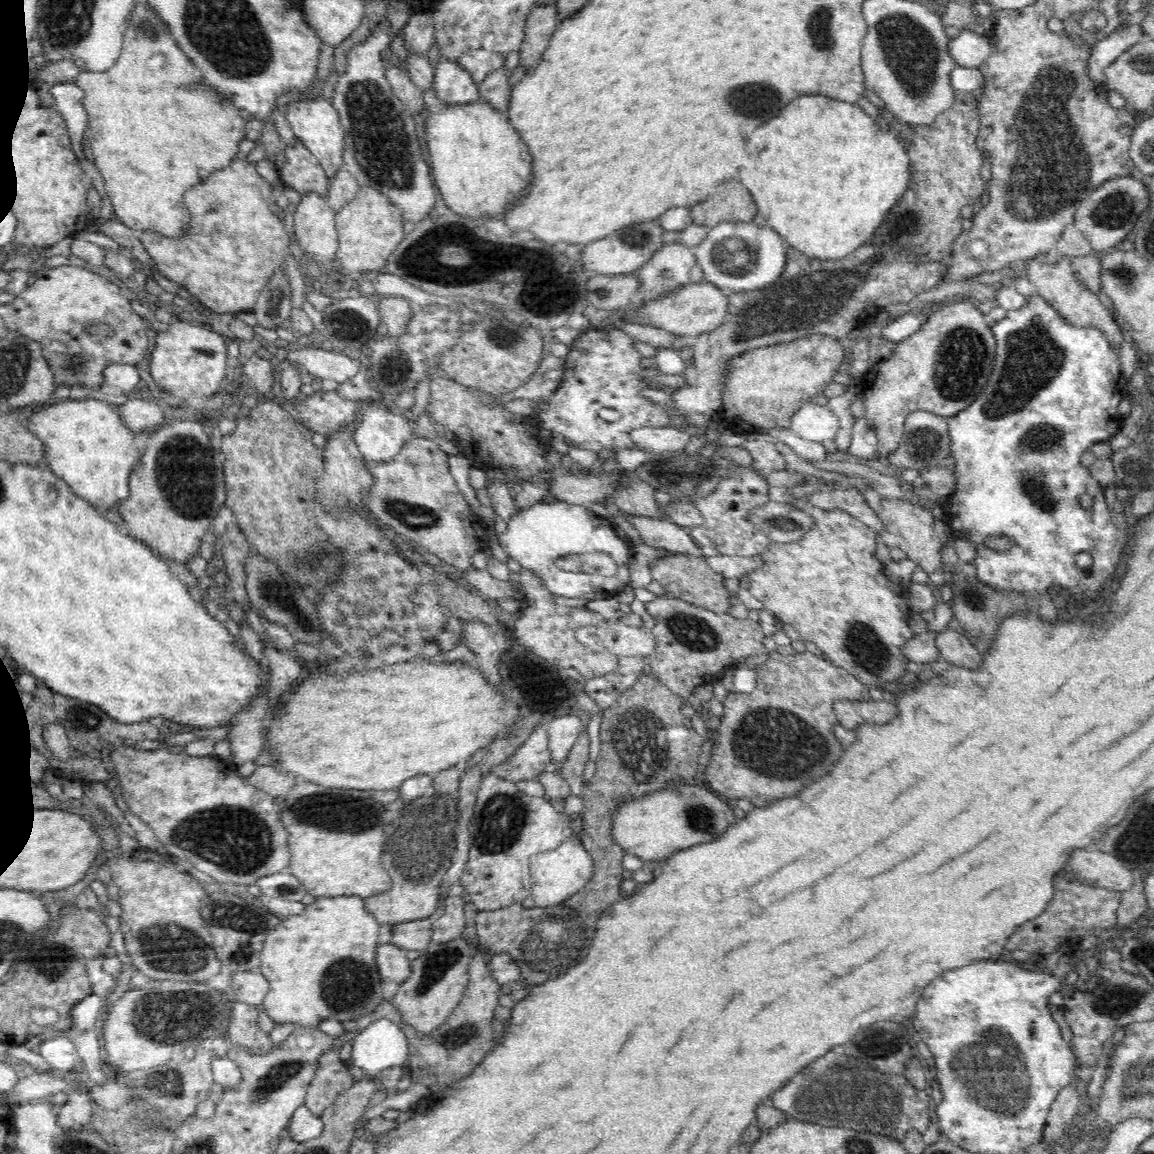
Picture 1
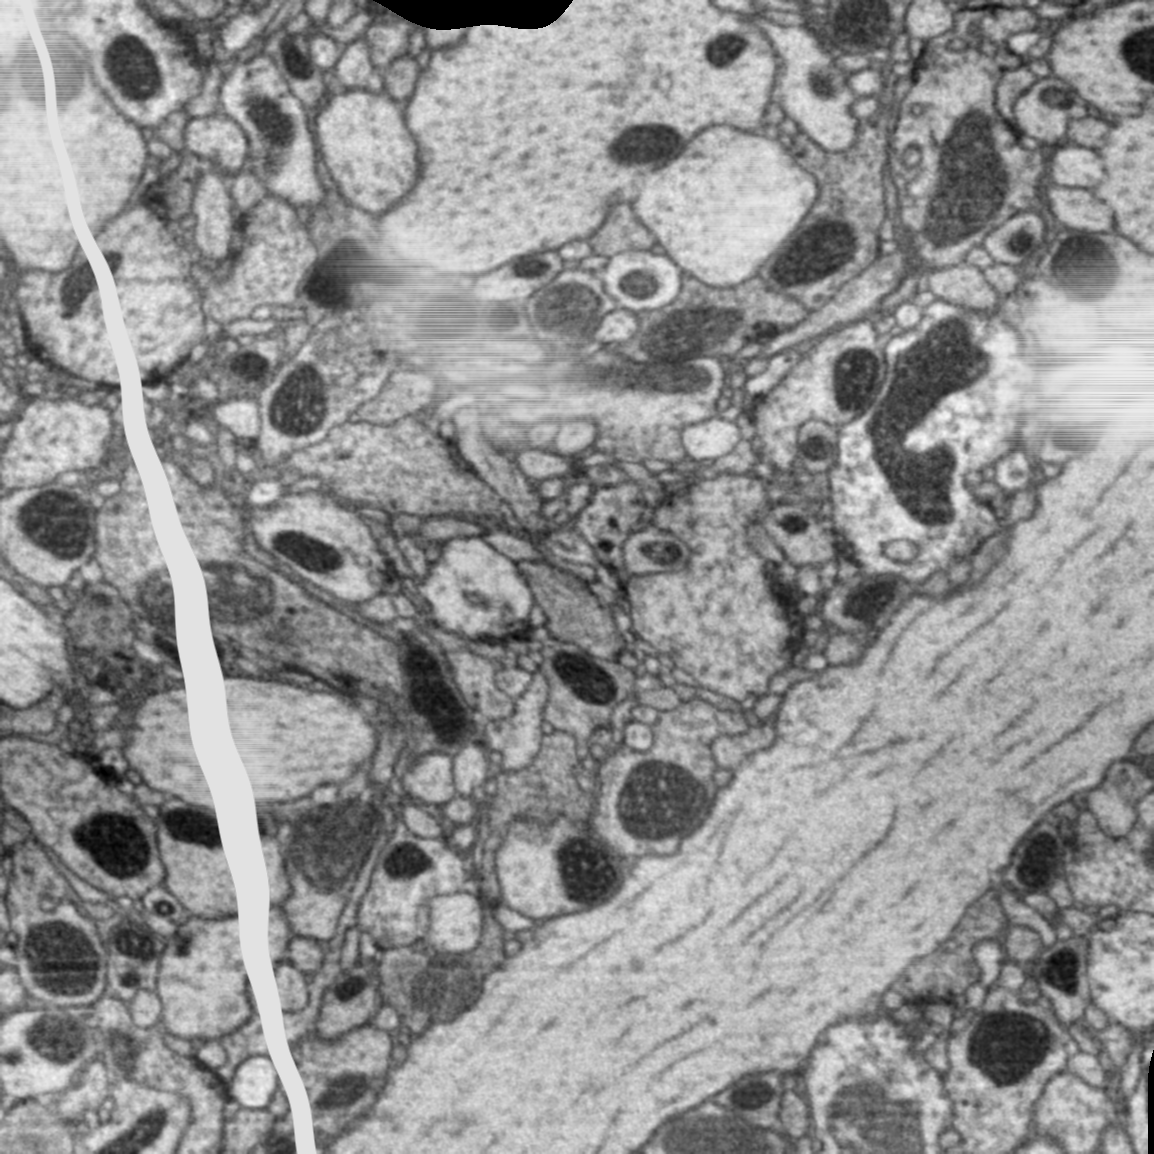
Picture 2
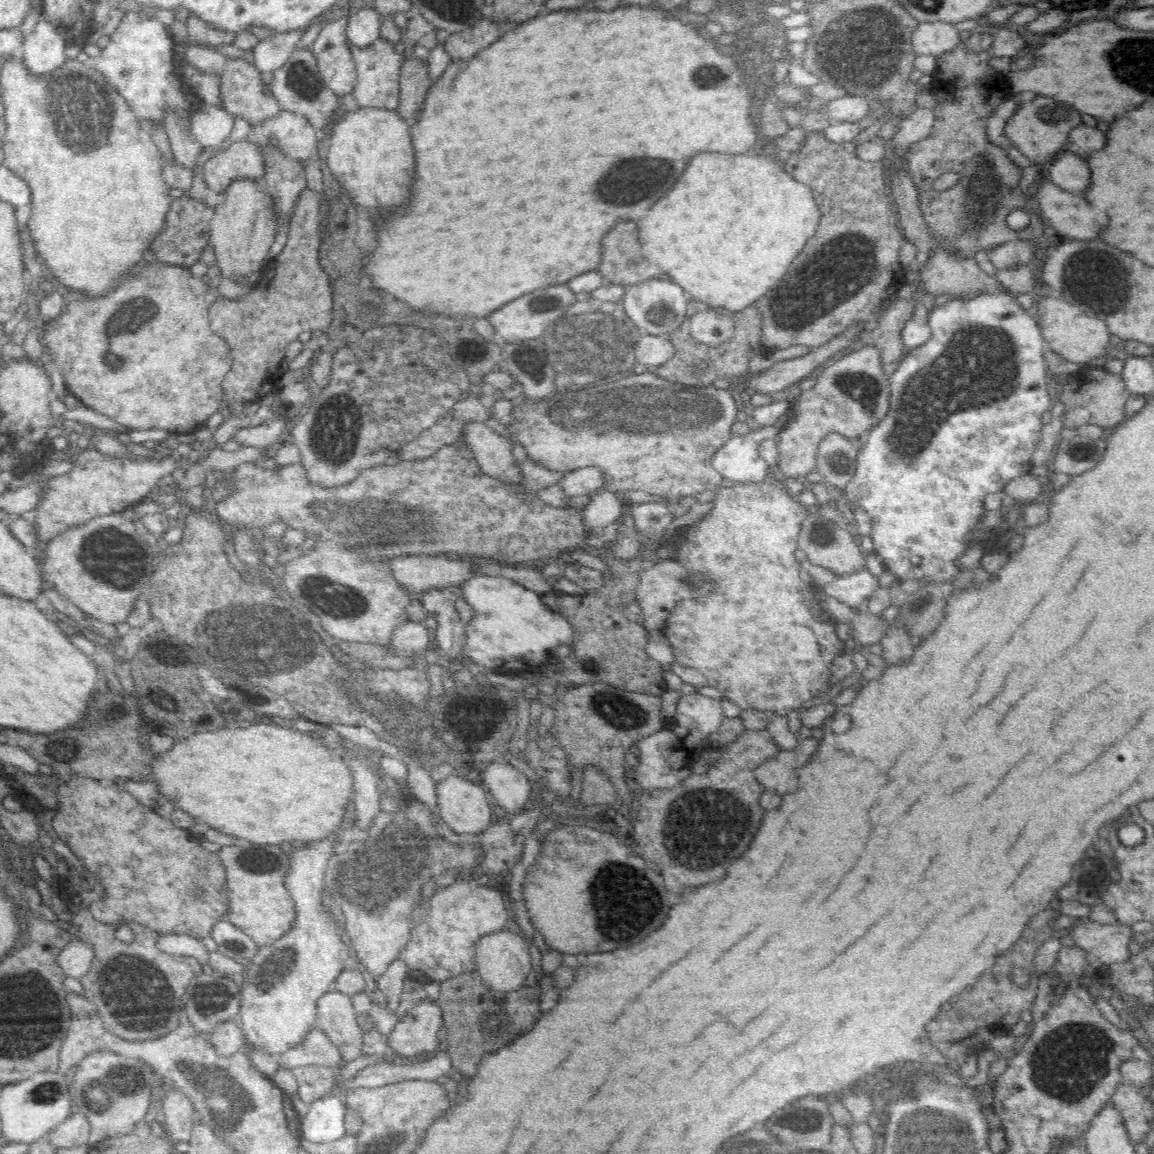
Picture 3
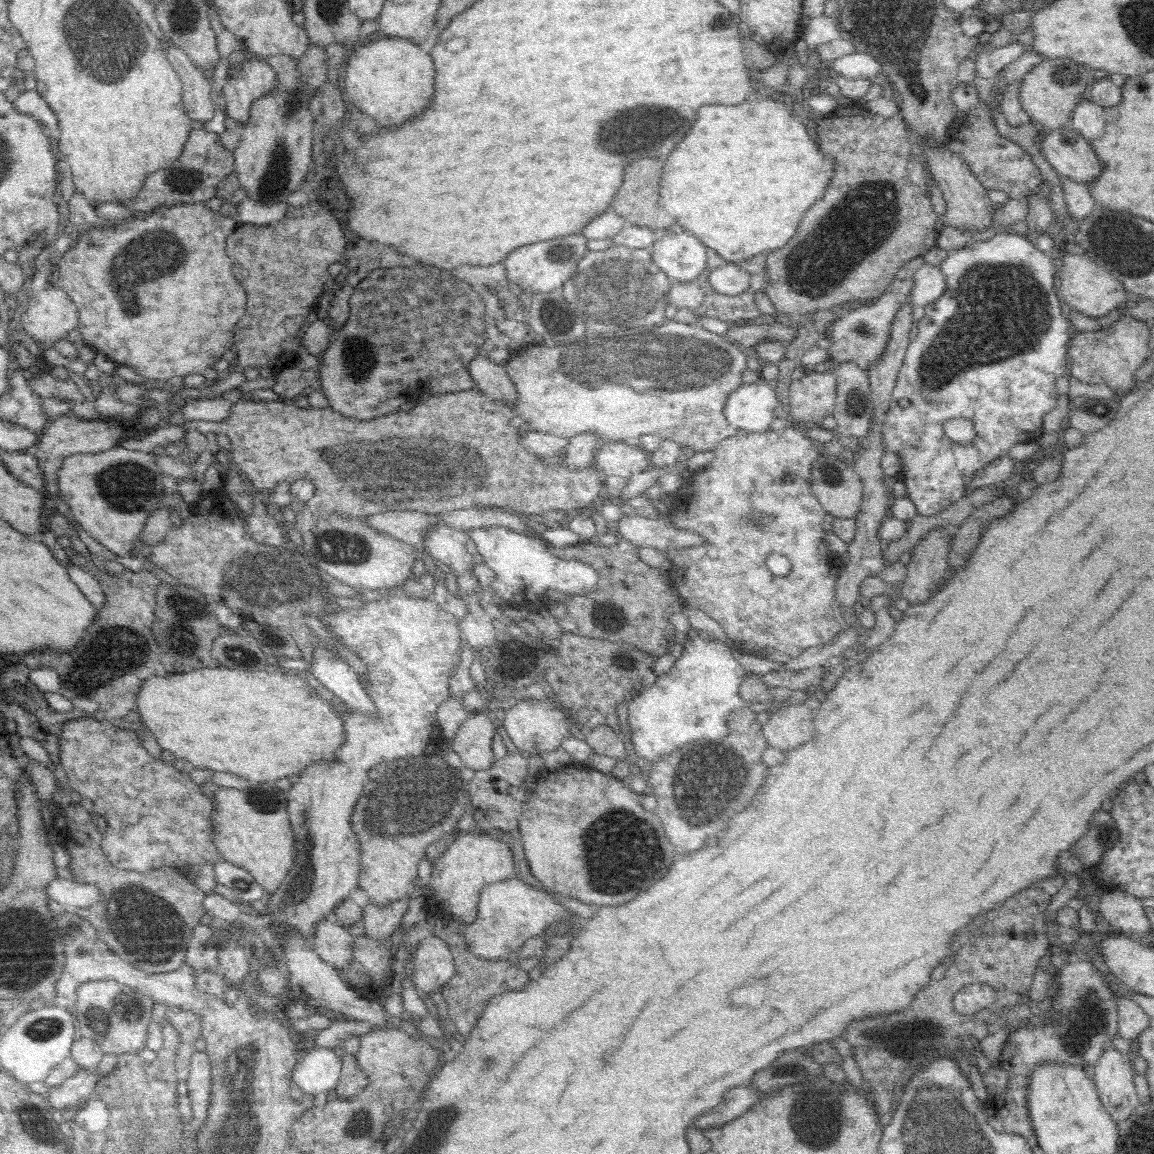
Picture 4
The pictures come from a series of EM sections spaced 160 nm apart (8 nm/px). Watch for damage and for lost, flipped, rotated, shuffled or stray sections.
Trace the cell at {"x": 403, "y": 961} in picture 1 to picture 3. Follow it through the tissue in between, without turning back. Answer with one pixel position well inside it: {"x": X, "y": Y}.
{"x": 336, "y": 1016}

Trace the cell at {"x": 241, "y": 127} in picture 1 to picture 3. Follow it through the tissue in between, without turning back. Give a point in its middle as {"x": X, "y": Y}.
{"x": 95, "y": 175}

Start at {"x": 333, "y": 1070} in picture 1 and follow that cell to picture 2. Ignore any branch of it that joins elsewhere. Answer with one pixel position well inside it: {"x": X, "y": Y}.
{"x": 135, "y": 1054}

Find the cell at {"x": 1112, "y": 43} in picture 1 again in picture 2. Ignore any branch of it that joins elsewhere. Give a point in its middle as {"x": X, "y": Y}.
{"x": 1011, "y": 88}

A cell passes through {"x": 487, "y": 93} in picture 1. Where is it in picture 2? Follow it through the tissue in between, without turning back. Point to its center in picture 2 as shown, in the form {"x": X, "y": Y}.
{"x": 401, "y": 77}

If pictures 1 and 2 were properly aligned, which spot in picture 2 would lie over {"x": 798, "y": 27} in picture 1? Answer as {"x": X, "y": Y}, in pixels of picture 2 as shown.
{"x": 713, "y": 65}

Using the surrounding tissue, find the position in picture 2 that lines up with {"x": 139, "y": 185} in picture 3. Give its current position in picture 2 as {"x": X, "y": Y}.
{"x": 110, "y": 141}

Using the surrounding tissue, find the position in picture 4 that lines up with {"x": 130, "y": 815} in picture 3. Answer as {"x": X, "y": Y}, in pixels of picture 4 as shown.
{"x": 141, "y": 750}

